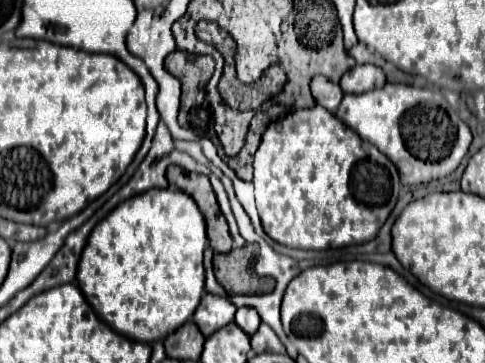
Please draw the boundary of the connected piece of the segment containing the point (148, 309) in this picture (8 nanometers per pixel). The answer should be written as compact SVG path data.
M153 188L125 200L93 228L79 258L75 284L91 304L95 314L109 328L125 338L149 344L153 340L161 340L171 328L179 328L183 322L187 322L199 306L205 284L205 244L205 220L191 196L181 190Z

